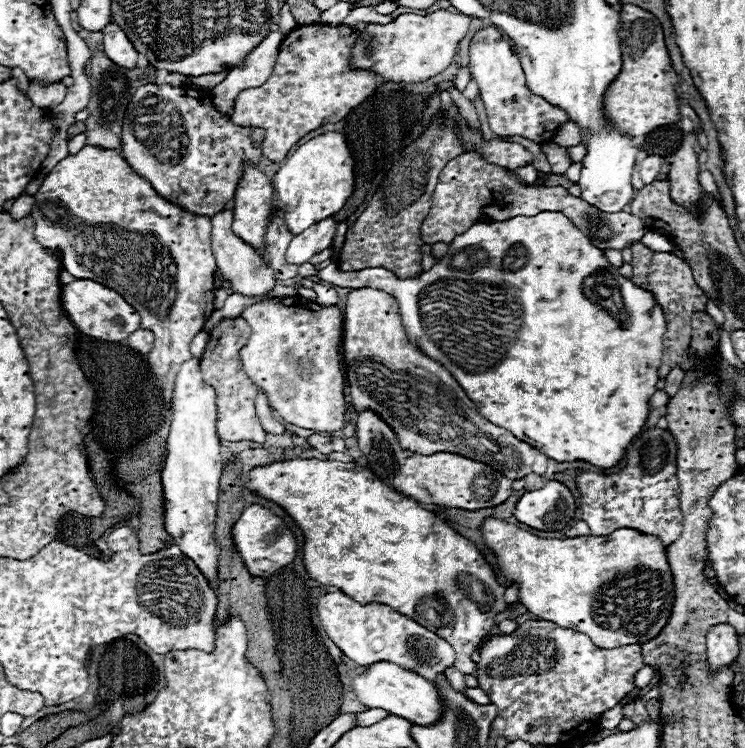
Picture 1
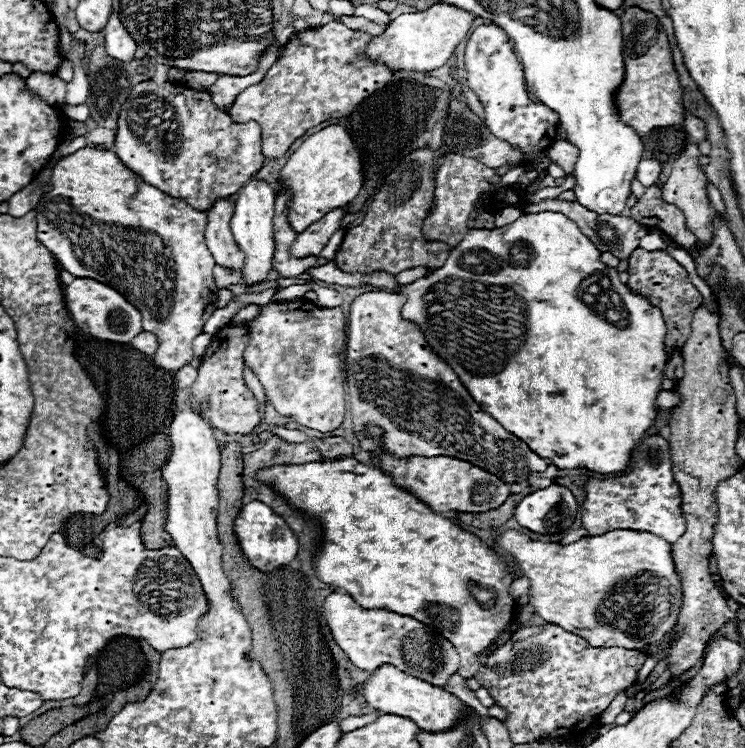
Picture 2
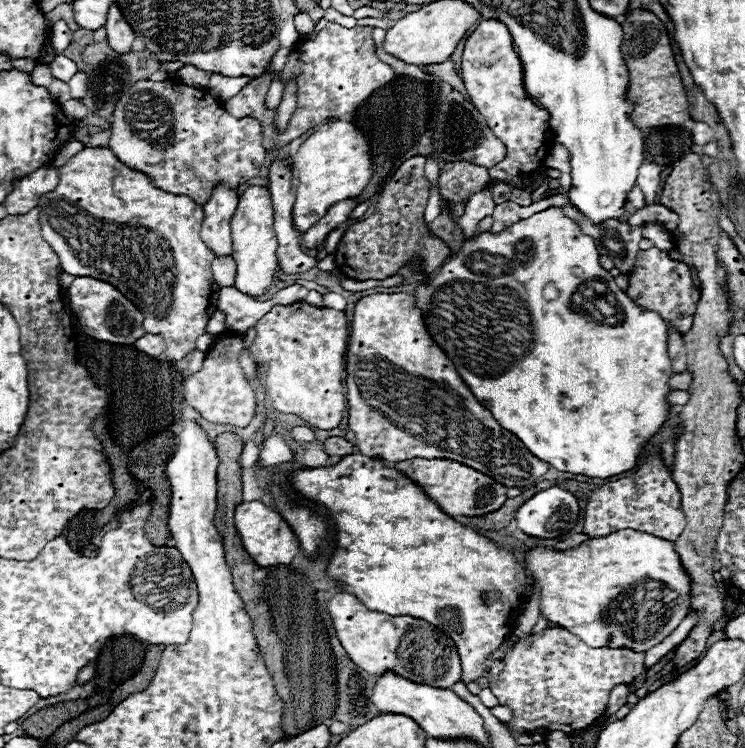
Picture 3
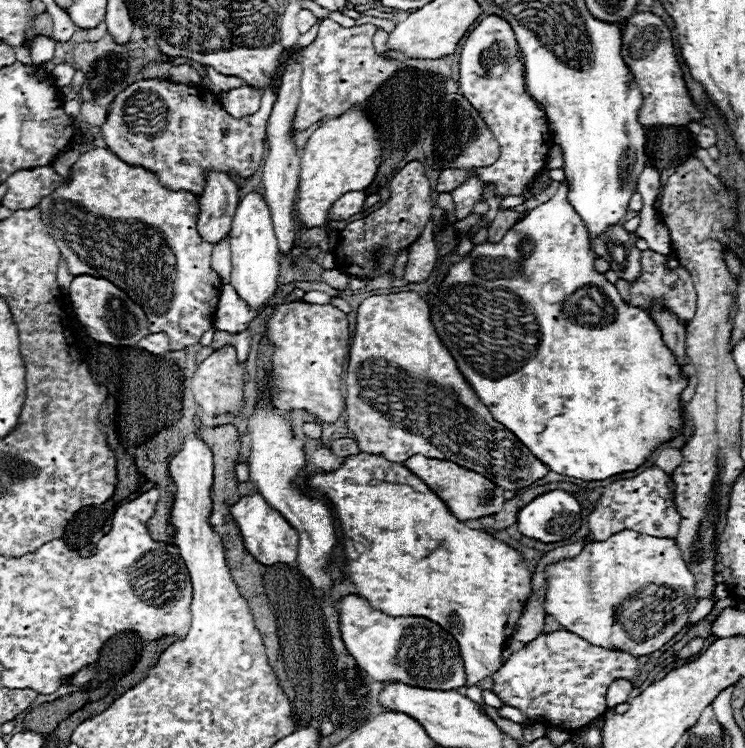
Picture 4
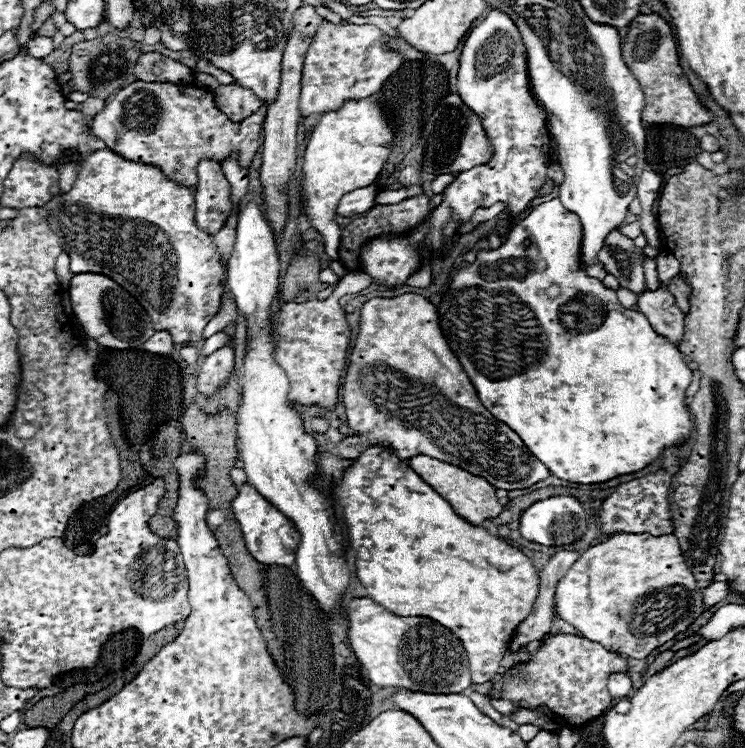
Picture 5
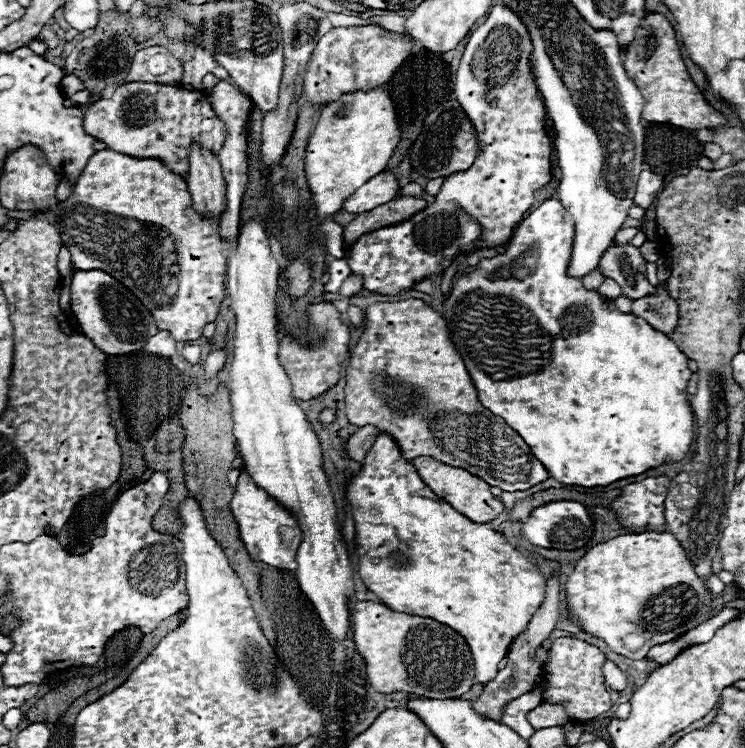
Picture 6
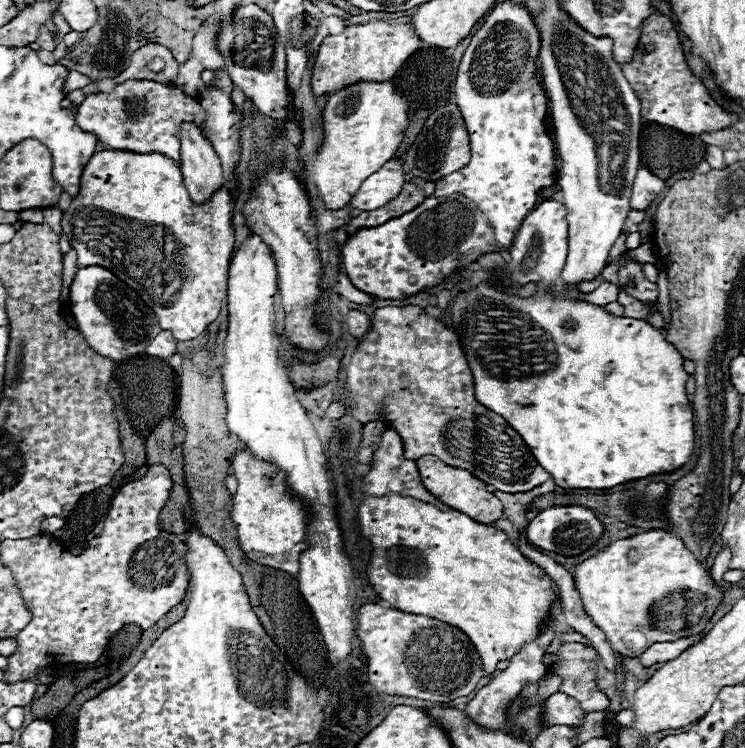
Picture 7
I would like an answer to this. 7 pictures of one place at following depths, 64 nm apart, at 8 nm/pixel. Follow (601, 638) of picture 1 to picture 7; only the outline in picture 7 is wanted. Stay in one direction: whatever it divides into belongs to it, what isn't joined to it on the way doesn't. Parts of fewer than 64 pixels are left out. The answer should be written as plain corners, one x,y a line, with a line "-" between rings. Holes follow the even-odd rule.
650,530
630,538
620,538
598,550
594,556
578,564
578,570
574,572
574,586
586,614
606,634
612,650
630,658
638,658
656,642
672,642
704,630
722,600
722,590
706,574
704,564
694,558
682,540
664,530

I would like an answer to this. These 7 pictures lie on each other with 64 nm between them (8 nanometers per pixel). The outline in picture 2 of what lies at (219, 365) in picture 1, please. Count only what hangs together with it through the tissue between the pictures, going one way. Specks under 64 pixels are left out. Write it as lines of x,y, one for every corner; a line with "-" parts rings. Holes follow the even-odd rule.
246,324
220,328
212,336
206,354
202,356
202,364
198,368
198,380
192,386
192,394
196,400
210,398
210,410
206,412
206,416
210,418
214,428
226,434
252,434
254,428
260,424
256,398
244,382
242,352
248,346
248,340
250,340
250,332

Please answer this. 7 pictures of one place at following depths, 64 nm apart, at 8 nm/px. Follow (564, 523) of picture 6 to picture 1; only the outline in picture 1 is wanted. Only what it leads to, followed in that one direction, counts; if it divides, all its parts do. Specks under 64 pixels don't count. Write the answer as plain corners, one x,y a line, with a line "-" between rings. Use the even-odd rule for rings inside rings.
548,480
542,488
528,490
516,502
514,518
536,530
562,530
576,516
576,500
572,492
556,480

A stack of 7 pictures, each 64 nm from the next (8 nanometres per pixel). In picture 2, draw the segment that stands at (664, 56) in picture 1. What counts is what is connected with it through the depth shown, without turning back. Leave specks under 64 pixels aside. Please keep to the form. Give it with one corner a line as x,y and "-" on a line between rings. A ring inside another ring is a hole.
630,6
622,12
622,52
626,74
616,92
616,106
624,124
638,134
646,134
658,126
674,126
684,122
682,90
672,62
666,32
652,12

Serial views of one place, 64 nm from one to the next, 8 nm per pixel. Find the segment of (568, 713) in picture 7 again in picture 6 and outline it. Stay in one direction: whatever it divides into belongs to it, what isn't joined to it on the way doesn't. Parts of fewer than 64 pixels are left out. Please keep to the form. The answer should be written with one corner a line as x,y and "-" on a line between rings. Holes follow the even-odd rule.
540,704
536,706
534,710
530,710
526,714
528,722
540,730
540,728
552,728
552,726
564,726
570,722
570,718
566,716
564,708
562,706
556,706
556,704

